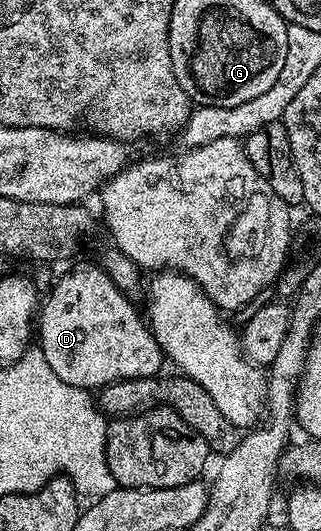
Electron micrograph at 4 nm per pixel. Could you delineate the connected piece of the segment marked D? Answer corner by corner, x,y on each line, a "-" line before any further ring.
78,266
70,270
50,292
51,298
41,303
36,318
36,342
44,360
66,384
83,388
101,388
111,382
126,382
129,378
154,378
164,363
160,344
150,333
144,318
134,311
127,291
113,282
105,269
94,266

